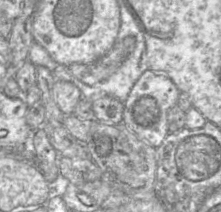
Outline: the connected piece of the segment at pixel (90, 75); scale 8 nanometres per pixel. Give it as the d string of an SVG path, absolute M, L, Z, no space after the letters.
M135 38L116 40L112 49L90 64L73 63L67 66L70 74L82 83L92 86L109 78L128 57L135 46Z

